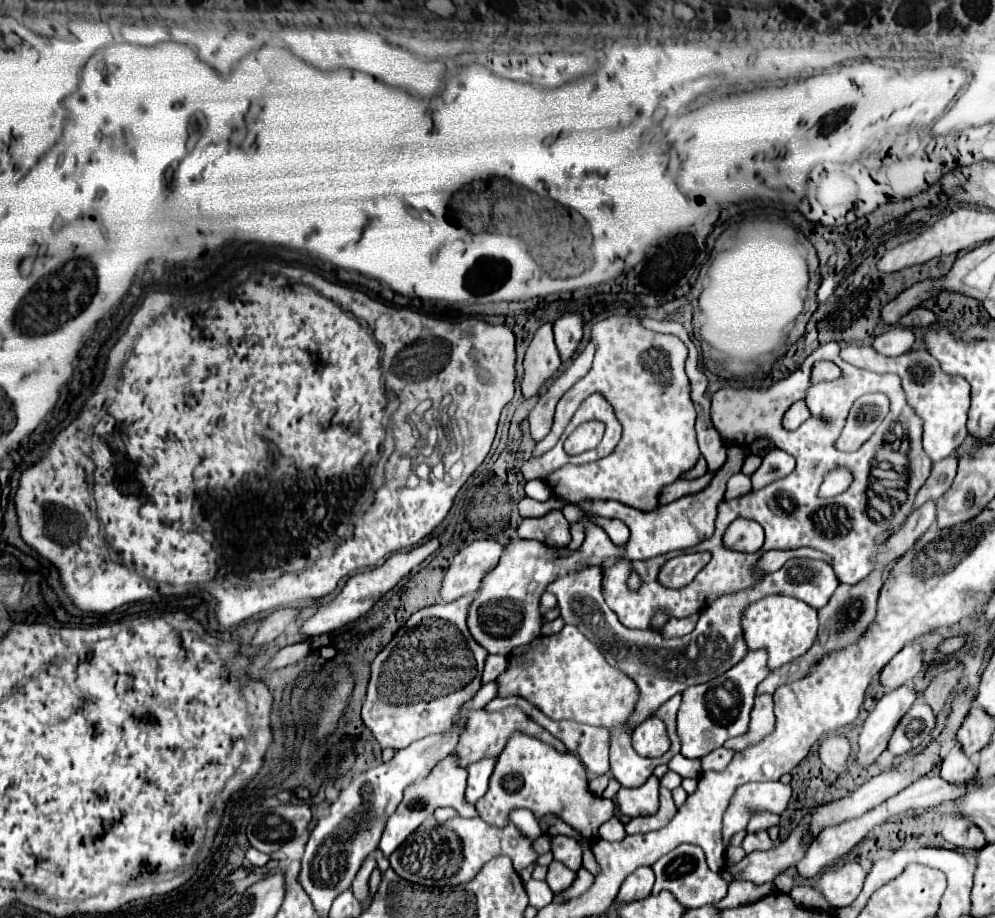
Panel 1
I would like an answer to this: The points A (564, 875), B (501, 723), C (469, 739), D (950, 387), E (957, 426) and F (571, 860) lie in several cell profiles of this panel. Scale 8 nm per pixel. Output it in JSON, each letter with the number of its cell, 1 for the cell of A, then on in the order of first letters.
{"A":1,"B":2,"C":2,"D":3,"E":3,"F":4}

